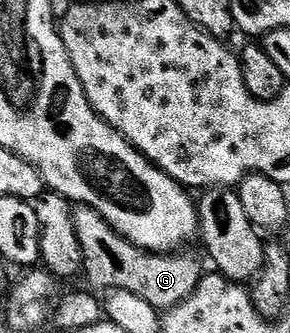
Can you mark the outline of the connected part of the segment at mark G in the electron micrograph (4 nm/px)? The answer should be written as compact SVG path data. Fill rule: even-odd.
M78 204L73 207L73 212L82 253L82 274L95 286L95 291L136 292L136 296L148 300L148 304L155 306L159 312L165 312L186 300L200 284L204 269L192 255L141 250L116 233L104 220L104 216L96 212L96 208Z

